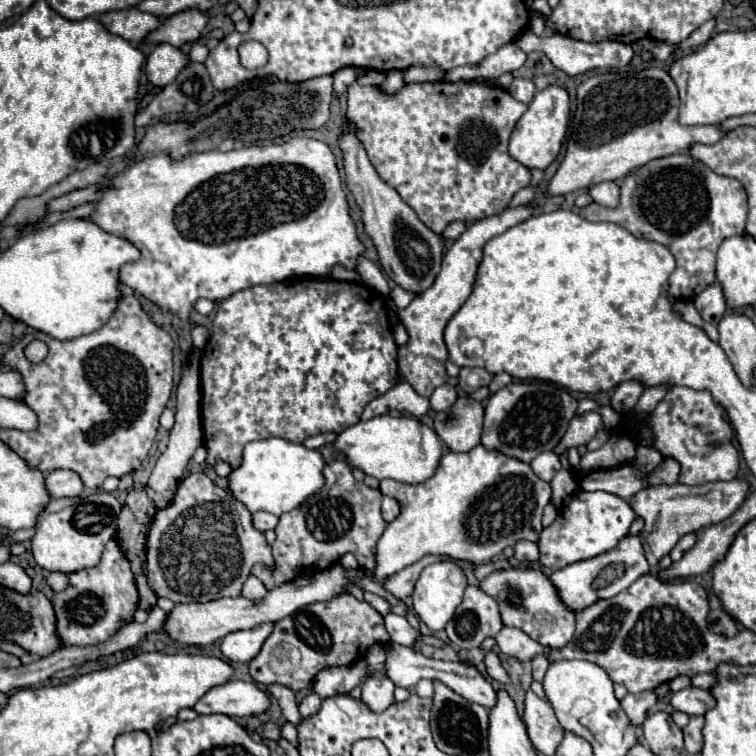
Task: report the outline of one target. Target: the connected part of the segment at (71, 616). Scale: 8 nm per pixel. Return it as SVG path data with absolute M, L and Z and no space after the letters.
M110 540L102 554L102 562L96 568L68 574L68 588L56 592L52 598L56 612L56 634L62 646L90 646L106 642L118 628L134 618L138 608L138 590L130 560L124 556L120 544Z

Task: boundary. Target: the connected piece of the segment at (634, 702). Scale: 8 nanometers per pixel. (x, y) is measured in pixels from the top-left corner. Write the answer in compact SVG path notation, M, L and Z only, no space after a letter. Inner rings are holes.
M650 690L650 692L626 694L626 696L620 700L620 704L622 704L624 712L628 714L630 722L634 722L636 726L640 726L640 724L646 720L648 712L654 708L656 700L658 700L658 698L656 698L656 694Z

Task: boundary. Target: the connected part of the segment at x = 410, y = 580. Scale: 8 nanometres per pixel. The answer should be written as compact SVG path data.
M428 554L428 556L424 556L422 560L418 560L418 562L414 562L414 564L410 564L408 568L404 568L404 570L400 570L396 576L392 576L386 584L384 584L384 588L386 590L390 590L398 600L402 600L402 598L406 598L406 596L410 596L412 594L412 590L414 590L414 584L416 584L416 580L418 580L418 576L420 576L420 572L424 570L424 566L428 566L428 564L432 564L432 562L442 562L442 560L452 560L454 564L458 564L460 568L474 568L474 564L472 562L468 562L468 560L456 560L456 558L450 558L450 556L436 556L436 554Z

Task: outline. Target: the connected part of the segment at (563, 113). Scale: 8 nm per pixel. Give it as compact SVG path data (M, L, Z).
M548 86L536 92L534 100L528 104L526 114L518 120L510 138L510 156L522 162L526 168L548 168L548 164L558 156L566 128L570 120L570 96L560 86Z

